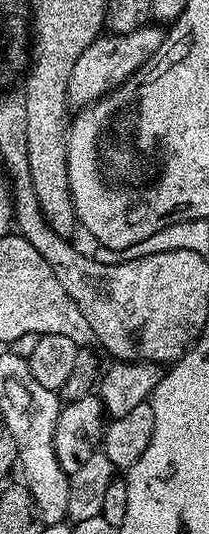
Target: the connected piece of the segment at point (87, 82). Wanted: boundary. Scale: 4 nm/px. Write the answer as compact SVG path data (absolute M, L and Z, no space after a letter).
M149 22L142 28L130 30L130 34L102 34L82 54L75 64L74 70L70 74L70 84L68 86L68 102L72 106L87 106L93 100L119 88L122 84L131 81L133 74L146 63L154 53L164 44L166 35L163 27Z

